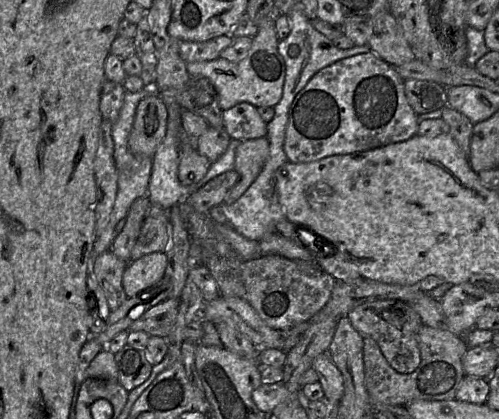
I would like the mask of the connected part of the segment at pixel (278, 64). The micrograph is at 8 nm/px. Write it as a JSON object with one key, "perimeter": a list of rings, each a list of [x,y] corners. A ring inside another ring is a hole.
{"perimeter":[[[264,18],[253,37],[248,54],[239,62],[231,62],[223,58],[209,61],[186,63],[190,77],[203,76],[214,86],[218,104],[222,111],[247,102],[256,107],[274,107],[282,97],[286,75],[285,62],[278,52],[279,39],[275,31],[276,19]]]}

